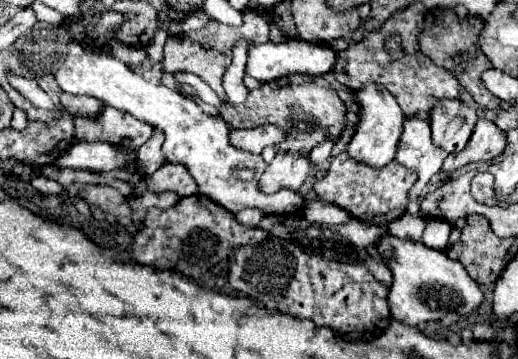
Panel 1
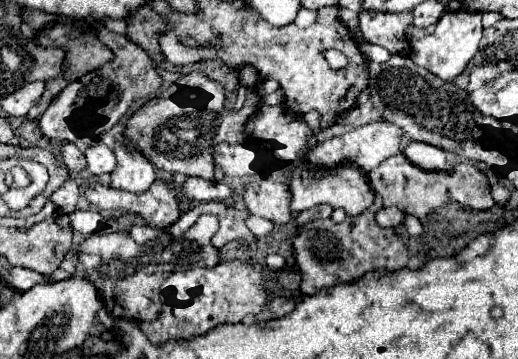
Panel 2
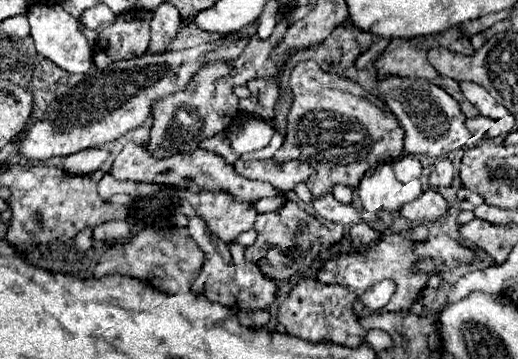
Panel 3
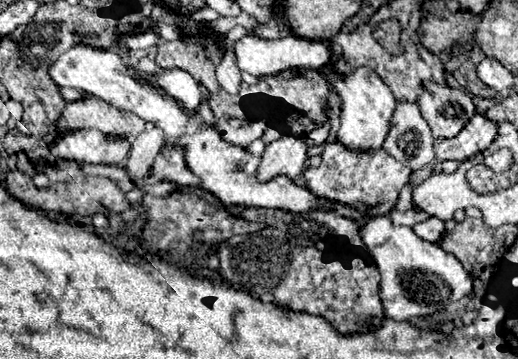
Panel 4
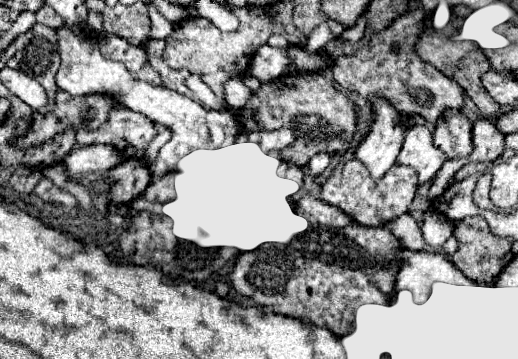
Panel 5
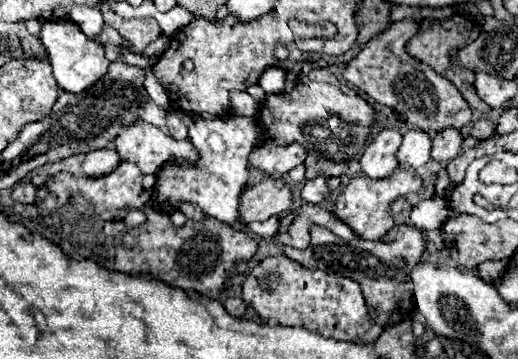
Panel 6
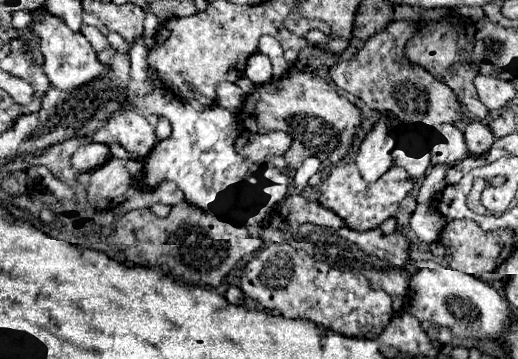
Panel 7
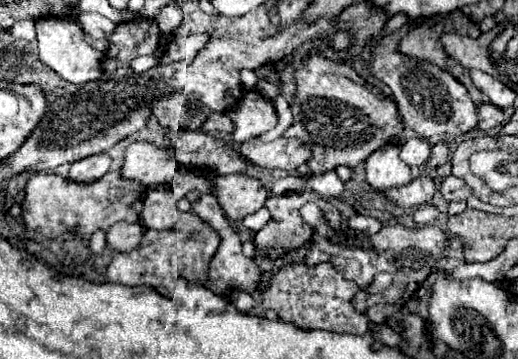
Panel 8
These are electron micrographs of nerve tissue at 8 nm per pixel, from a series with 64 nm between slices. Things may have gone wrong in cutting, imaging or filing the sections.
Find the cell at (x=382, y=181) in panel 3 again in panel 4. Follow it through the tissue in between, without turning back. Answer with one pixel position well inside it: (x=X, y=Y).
(x=367, y=106)

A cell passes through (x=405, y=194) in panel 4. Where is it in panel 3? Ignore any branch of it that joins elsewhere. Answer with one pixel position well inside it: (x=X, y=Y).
(x=408, y=170)

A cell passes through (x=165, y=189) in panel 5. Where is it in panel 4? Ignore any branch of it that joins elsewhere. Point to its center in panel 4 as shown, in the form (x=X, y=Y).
(x=168, y=166)

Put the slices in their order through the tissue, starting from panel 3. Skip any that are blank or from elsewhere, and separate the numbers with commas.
3, 8, 2, 6, 7, 5, 1, 4

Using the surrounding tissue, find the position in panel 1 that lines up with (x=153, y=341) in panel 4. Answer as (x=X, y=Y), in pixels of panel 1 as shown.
(x=146, y=335)

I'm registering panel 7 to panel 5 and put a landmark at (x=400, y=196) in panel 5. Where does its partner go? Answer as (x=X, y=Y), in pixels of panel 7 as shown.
(x=392, y=195)

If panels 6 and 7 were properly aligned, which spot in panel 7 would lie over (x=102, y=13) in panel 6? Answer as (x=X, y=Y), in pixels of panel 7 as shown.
(x=90, y=5)

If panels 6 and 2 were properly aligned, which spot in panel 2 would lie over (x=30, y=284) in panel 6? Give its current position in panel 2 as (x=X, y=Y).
(x=491, y=277)

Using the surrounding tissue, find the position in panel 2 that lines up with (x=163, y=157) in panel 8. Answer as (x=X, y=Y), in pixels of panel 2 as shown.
(x=354, y=146)

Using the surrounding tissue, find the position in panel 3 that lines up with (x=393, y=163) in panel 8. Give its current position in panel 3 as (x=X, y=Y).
(x=386, y=178)

